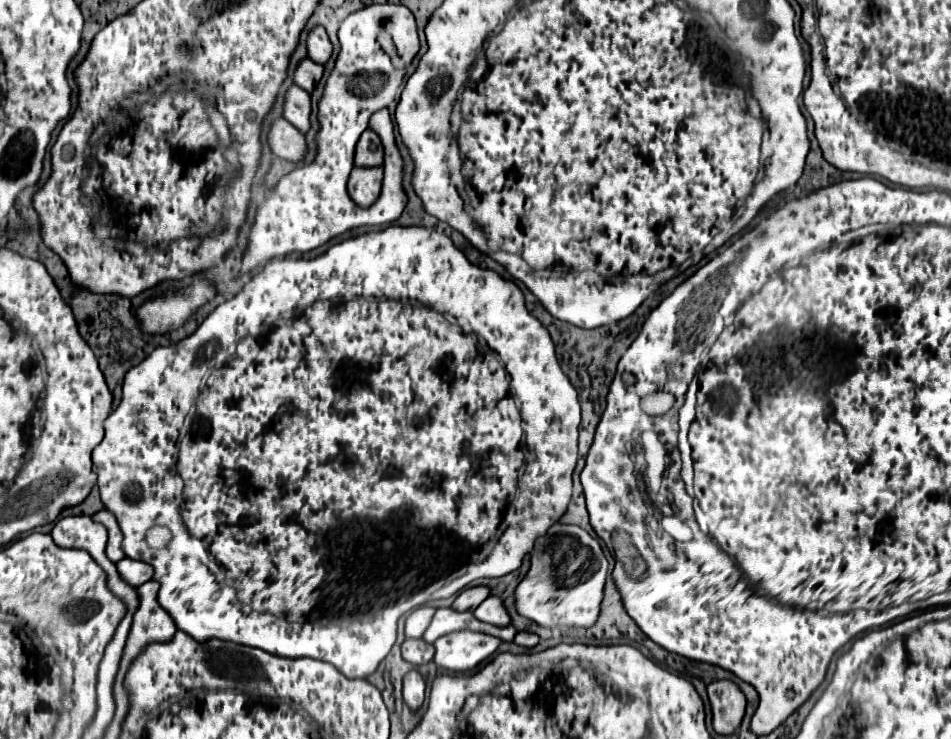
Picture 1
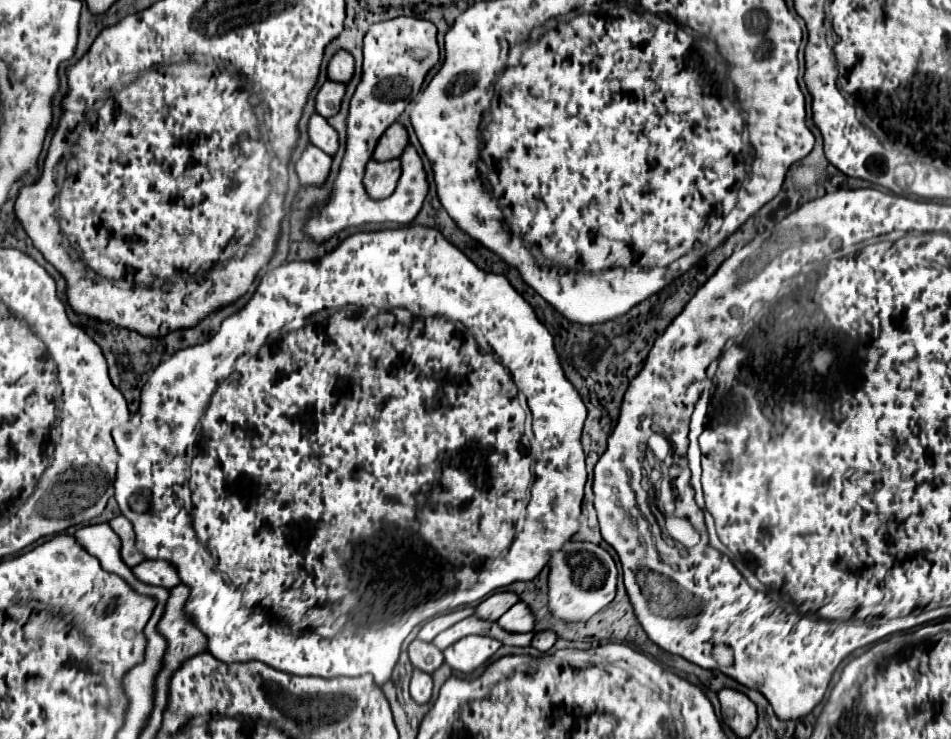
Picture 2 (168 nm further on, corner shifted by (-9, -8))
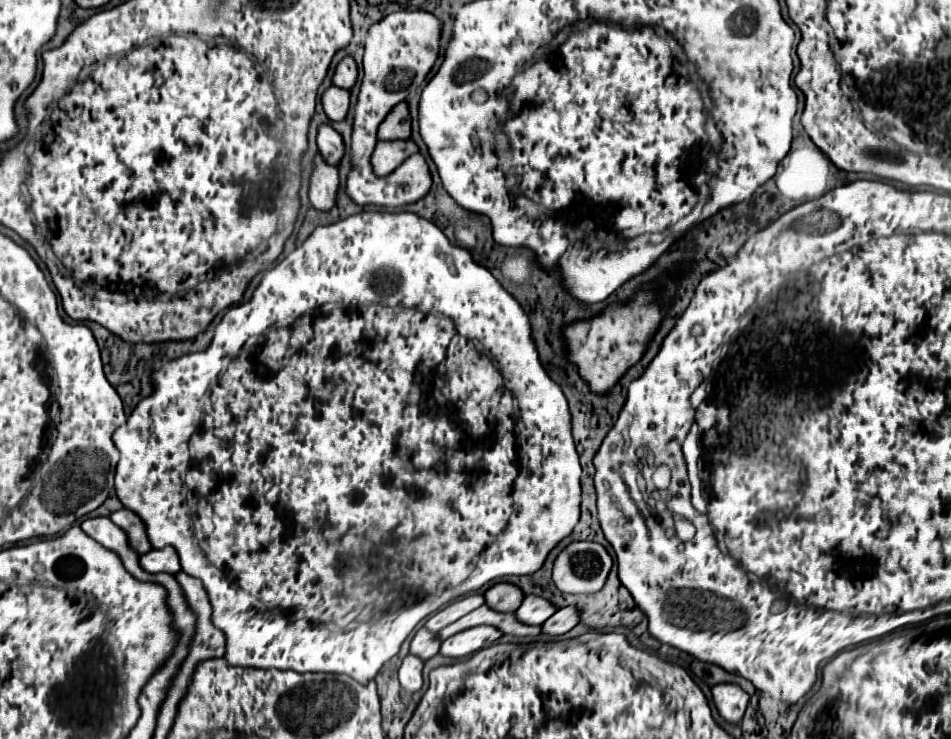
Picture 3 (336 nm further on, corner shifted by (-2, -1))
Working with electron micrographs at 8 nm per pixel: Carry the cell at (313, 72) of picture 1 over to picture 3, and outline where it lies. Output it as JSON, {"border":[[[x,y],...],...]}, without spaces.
{"border":[[[330,86],[322,94],[322,106],[330,120],[344,120],[350,106],[350,92],[338,86]]]}

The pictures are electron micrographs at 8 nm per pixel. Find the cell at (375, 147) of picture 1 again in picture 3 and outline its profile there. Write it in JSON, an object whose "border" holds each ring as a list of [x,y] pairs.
{"border":[[[400,102],[392,108],[386,120],[378,128],[378,140],[408,140],[410,138],[410,114],[408,104]]]}

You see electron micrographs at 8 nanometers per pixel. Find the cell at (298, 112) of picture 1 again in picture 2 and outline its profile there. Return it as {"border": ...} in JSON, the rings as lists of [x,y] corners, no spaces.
{"border":[[[315,113],[309,119],[309,137],[311,137],[311,143],[315,147],[319,147],[321,151],[325,151],[331,157],[339,149],[339,135],[337,135],[337,131],[319,113]]]}

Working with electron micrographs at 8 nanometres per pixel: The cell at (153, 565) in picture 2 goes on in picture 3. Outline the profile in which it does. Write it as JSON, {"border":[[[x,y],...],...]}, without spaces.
{"border":[[[162,548],[162,550],[150,550],[140,556],[140,566],[142,570],[150,574],[166,572],[166,574],[178,574],[180,572],[180,562],[176,556],[174,548]]]}

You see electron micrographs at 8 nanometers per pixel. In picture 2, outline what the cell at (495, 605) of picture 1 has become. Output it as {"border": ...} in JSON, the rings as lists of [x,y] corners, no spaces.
{"border":[[[519,601],[519,603],[513,605],[513,607],[505,613],[505,617],[501,617],[497,623],[499,623],[503,629],[509,629],[509,631],[513,631],[513,633],[517,633],[517,631],[533,631],[533,627],[535,627],[535,617],[533,617],[533,611],[531,611],[523,601]]]}

